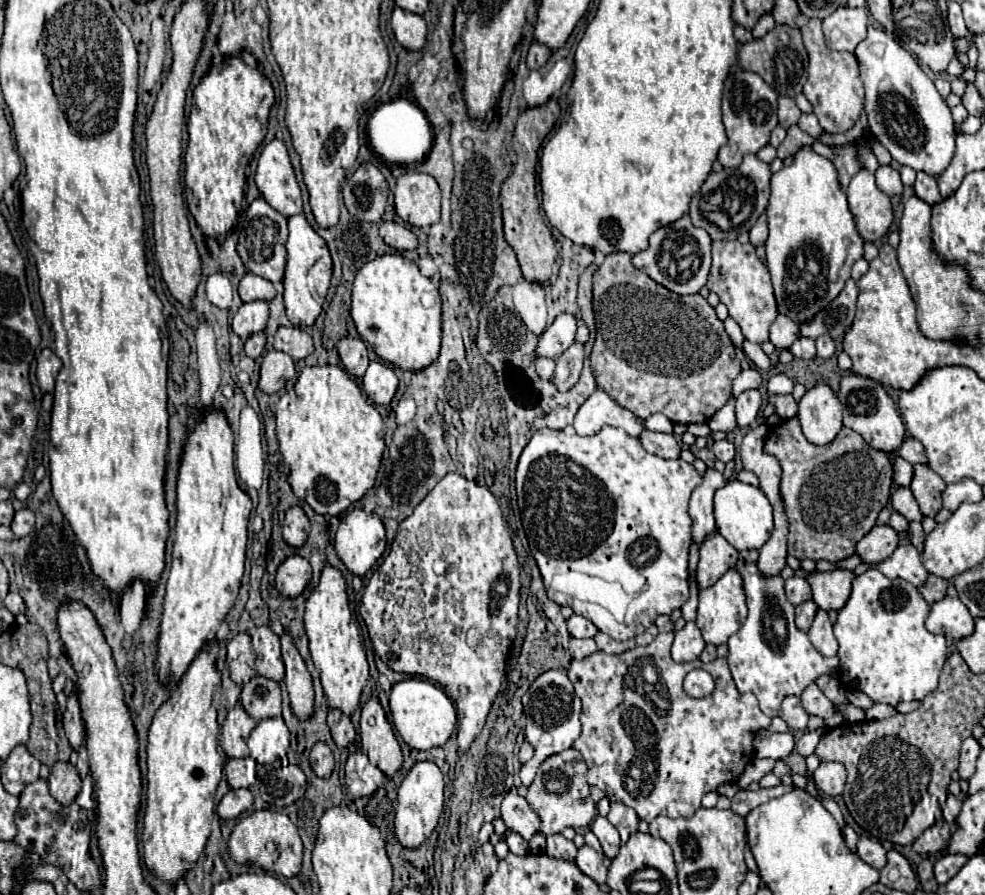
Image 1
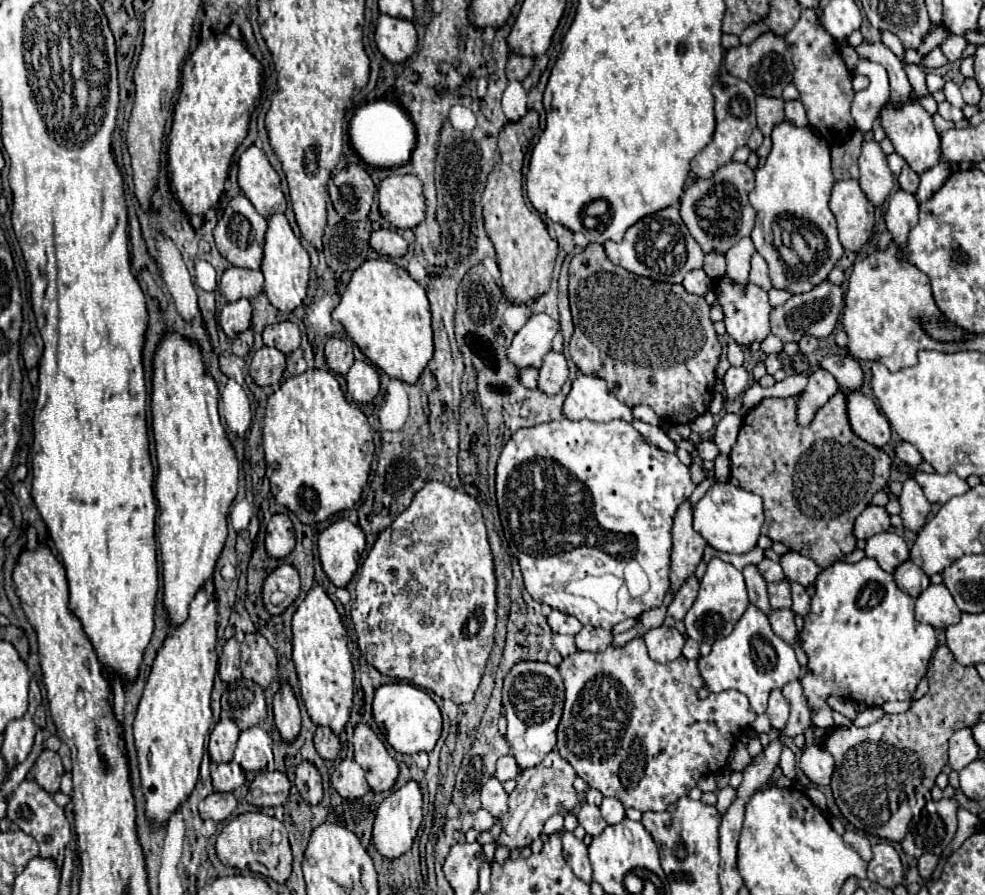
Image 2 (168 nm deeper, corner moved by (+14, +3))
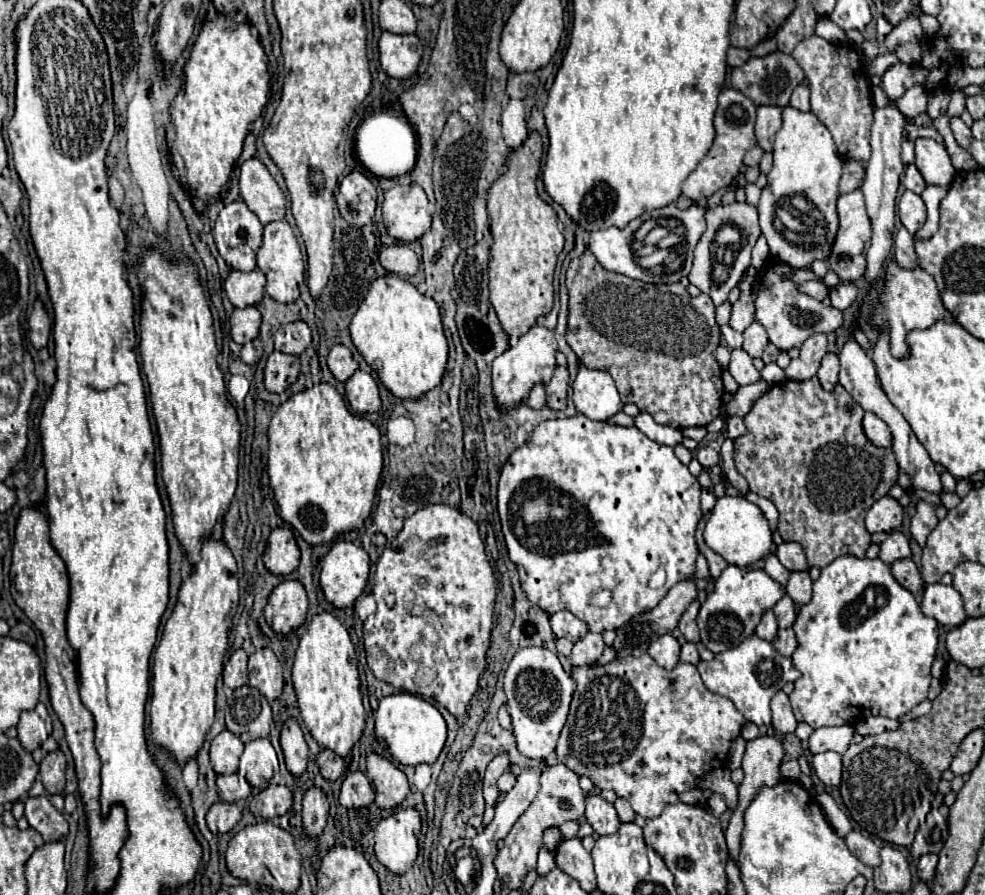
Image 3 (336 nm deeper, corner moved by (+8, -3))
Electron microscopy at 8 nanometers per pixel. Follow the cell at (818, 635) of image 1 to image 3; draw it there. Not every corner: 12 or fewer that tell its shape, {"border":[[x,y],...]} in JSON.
{"border":[[808,571],[790,573],[786,593],[796,605],[812,597]]}

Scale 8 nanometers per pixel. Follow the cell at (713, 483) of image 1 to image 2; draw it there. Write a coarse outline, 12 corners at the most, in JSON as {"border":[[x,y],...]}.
{"border":[[692,503],[674,517],[670,583],[694,575],[708,541],[692,529]]}

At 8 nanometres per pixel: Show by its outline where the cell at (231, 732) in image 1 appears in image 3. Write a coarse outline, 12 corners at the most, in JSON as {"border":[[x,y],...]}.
{"border":[[224,729],[212,739],[210,763],[218,775],[234,773],[244,743]]}

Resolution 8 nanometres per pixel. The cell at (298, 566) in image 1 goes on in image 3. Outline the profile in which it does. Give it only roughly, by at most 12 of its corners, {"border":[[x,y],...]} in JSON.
{"border":[[282,581],[264,609],[282,635],[296,631],[308,613],[300,581]]}

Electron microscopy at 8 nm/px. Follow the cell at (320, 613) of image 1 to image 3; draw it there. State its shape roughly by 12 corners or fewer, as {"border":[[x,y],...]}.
{"border":[[316,615],[292,685],[322,749],[346,757],[366,711],[344,625]]}

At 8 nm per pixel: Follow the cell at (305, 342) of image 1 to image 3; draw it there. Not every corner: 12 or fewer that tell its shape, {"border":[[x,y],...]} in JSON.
{"border":[[304,321],[282,325],[274,349],[302,355],[312,333]]}

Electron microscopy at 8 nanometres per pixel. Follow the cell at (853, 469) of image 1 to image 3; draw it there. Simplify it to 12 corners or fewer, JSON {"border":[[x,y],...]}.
{"border":[[818,377],[770,385],[738,473],[808,567],[870,547],[898,479],[864,409]]}

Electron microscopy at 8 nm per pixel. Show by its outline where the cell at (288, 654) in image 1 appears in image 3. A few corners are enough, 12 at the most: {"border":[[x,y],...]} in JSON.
{"border":[[294,719],[282,727],[286,767],[300,777],[308,765],[308,745]]}

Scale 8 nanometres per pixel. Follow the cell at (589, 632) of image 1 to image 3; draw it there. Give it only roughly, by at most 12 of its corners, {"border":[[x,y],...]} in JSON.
{"border":[[570,611],[550,617],[556,637],[578,641],[588,633],[584,621]]}

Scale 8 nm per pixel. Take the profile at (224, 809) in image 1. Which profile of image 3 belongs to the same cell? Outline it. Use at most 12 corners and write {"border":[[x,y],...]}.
{"border":[[218,801],[206,815],[214,835],[228,833],[242,818],[234,803]]}

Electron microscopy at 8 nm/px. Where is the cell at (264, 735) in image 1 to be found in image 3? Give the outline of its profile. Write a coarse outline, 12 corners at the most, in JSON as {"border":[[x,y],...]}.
{"border":[[268,739],[244,747],[238,773],[262,789],[278,757]]}

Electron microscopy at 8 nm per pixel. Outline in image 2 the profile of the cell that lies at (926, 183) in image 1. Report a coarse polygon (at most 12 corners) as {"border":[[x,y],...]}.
{"border":[[908,165],[902,167],[898,183],[904,191],[916,193],[918,177]]}

